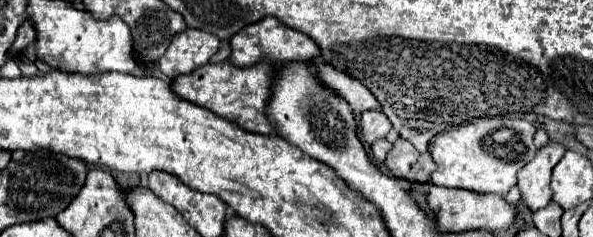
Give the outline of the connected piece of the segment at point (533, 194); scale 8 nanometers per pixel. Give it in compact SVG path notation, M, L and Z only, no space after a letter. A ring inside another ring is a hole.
M549 140L545 146L537 150L535 158L519 170L517 184L521 188L521 198L533 212L549 204L553 196L551 186L549 186L551 170L561 160L563 154L565 154L565 146L555 140Z

